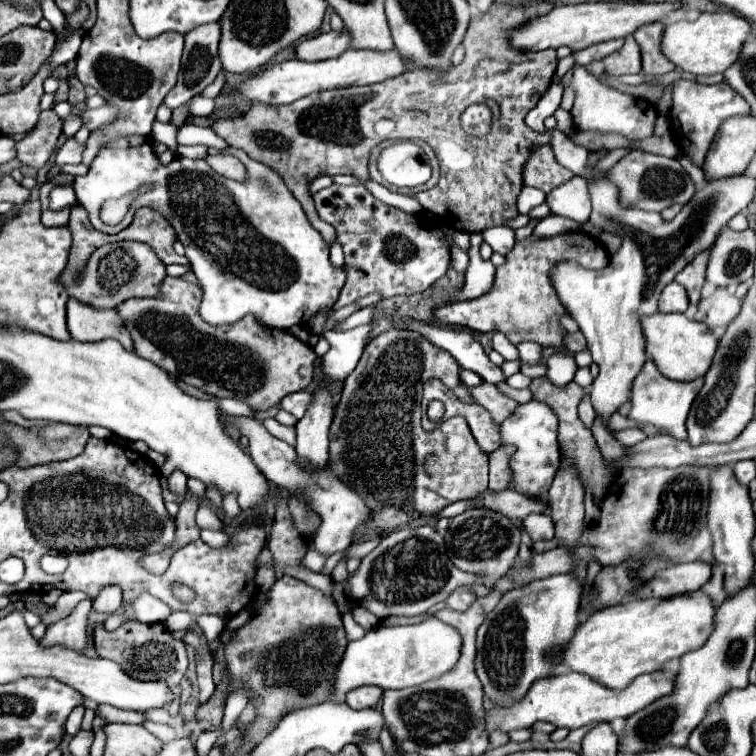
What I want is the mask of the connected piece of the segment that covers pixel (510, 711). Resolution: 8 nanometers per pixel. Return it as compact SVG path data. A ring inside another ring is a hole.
M567 672L567 674L555 674L549 678L541 678L535 682L523 700L517 700L511 708L493 706L489 712L485 712L485 728L487 730L501 730L505 734L521 728L531 728L535 722L545 720L555 726L563 728L581 728L587 724L599 724L599 722L611 722L615 718L627 718L651 702L655 702L661 696L667 696L673 690L673 676L663 672L651 672L637 676L627 688L623 690L609 690L591 680L585 674L579 672Z

